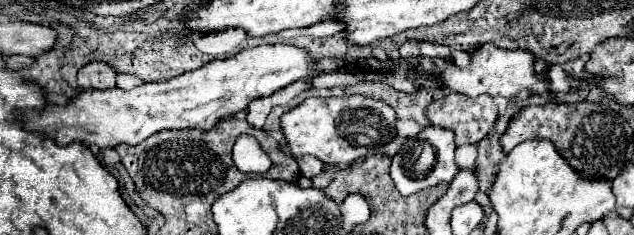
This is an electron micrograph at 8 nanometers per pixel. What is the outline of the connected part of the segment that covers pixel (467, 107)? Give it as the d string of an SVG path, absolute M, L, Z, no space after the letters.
M448 93L428 107L428 119L432 125L452 129L460 147L478 143L488 135L498 119L498 107L488 95L472 99L460 93Z

